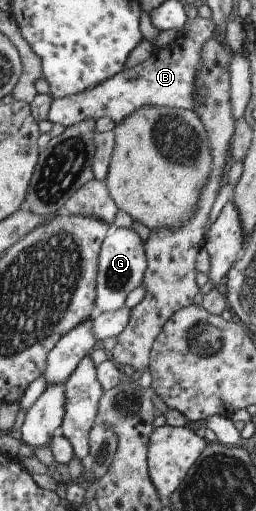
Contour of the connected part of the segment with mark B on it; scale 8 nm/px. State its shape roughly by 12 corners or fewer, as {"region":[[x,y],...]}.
{"region":[[214,22],[104,83],[52,99],[46,121],[120,125],[145,107],[194,111]]}

